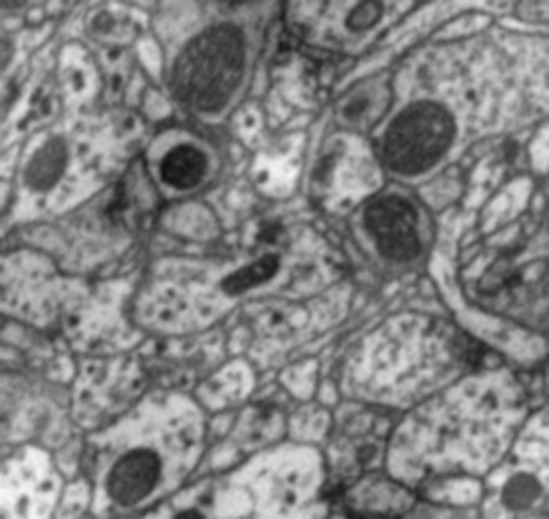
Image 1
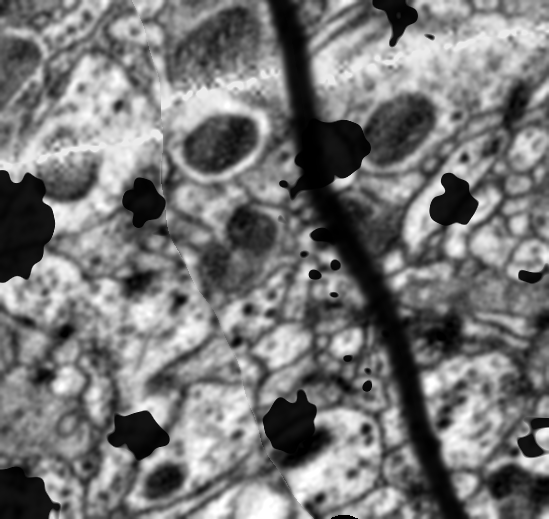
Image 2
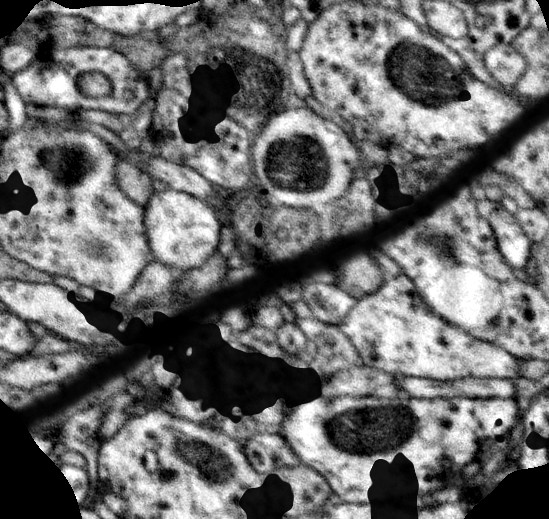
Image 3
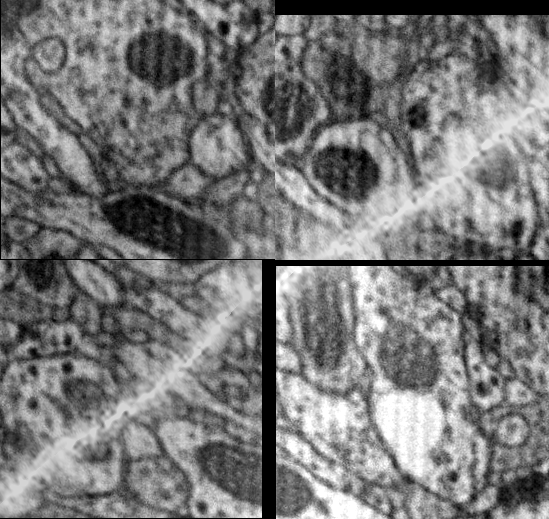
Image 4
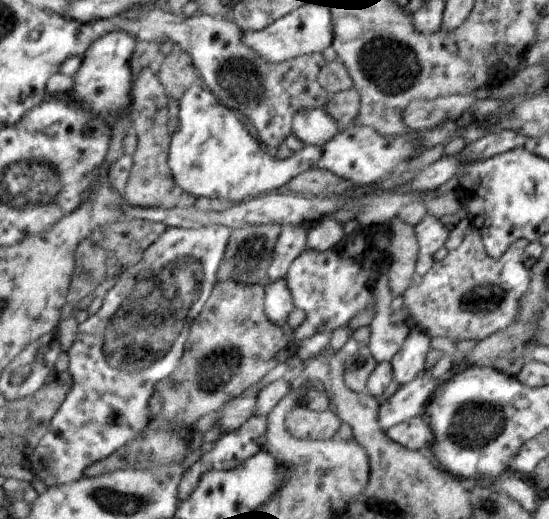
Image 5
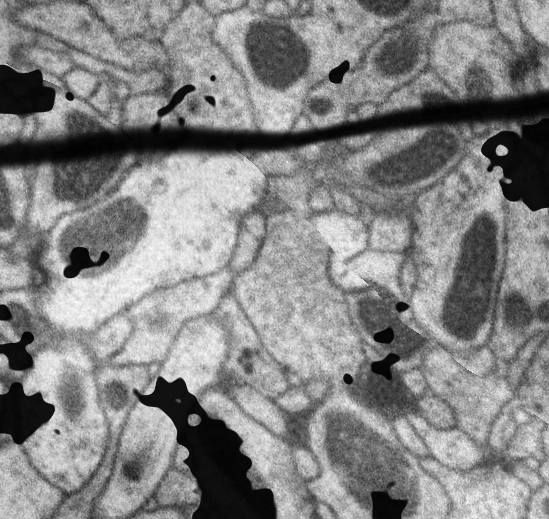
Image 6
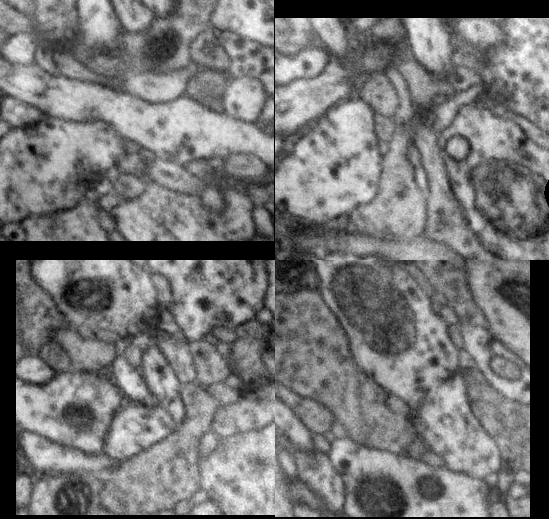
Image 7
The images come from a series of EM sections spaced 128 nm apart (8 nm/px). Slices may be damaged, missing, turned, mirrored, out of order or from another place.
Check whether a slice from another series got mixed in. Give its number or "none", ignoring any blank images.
6

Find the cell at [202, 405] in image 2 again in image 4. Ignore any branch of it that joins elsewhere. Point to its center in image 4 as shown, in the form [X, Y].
[335, 425]

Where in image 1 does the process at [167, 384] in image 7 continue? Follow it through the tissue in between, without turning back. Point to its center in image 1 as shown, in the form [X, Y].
[505, 207]

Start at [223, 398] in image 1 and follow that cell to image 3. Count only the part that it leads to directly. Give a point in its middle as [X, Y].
[328, 304]

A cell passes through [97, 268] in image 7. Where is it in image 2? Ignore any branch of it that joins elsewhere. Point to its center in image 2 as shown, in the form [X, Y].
[492, 244]

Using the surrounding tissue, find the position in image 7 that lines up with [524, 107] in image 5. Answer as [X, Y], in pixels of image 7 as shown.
[23, 88]

